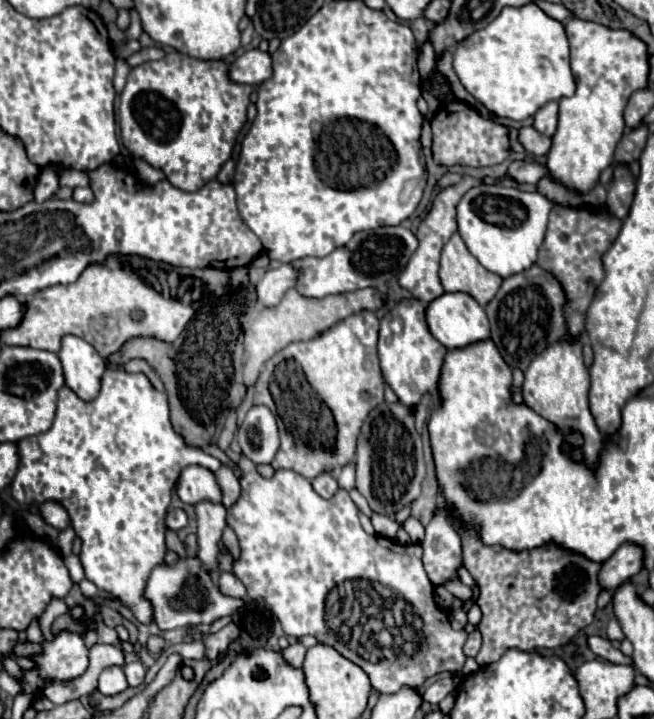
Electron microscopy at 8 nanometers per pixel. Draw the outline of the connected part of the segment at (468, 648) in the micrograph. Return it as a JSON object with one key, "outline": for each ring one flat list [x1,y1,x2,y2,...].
{"outline":[[474,630,472,634,468,634,468,640,466,640,466,644,464,644,464,654,466,656,476,656,478,654,478,650,480,650,480,632,478,630]]}

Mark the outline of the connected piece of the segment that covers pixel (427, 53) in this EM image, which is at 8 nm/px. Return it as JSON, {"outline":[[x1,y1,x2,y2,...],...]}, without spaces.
{"outline":[[424,42,420,48,420,58,418,58,418,72,422,76,422,80,426,80,426,76,432,72,434,68,434,50,430,46,430,42]]}

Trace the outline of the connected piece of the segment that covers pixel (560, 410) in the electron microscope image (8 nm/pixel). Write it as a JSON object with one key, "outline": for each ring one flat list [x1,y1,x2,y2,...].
{"outline":[[578,338,576,344,550,346,546,354,540,354,538,358,534,358,534,362,530,364,530,370,526,370,522,398,528,408,532,408,536,414,540,414,550,424,554,424,562,436,580,434,584,444,572,446,570,442,562,442,562,450,572,460,588,466,590,470,596,470,604,444,602,444,602,434,598,432,594,418,588,410,588,388,590,388,590,376,582,360,582,340]]}

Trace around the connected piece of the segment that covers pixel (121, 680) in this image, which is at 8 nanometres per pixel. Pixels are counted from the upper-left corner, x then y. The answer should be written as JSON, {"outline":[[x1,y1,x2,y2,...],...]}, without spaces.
{"outline":[[110,666,106,668,102,674,100,674,100,680,98,680,98,690,106,696,114,696,122,690,128,688,128,682,126,682,126,674,120,666]]}

